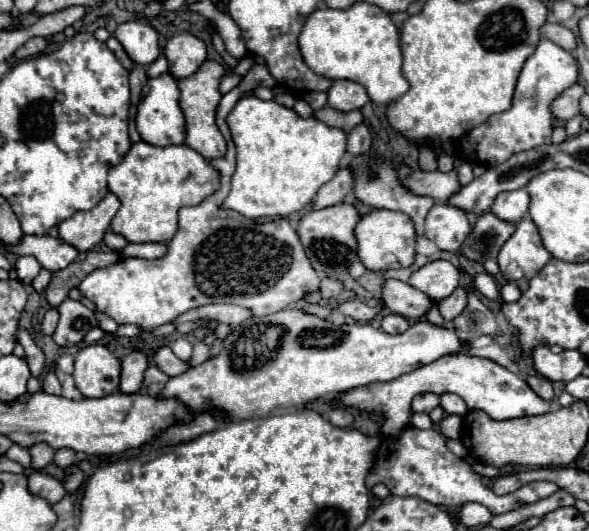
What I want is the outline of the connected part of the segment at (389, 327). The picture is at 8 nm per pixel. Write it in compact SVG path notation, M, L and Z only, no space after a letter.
M395 313L385 315L383 321L381 321L381 329L383 329L385 333L391 333L391 335L403 333L407 327L409 327L409 321L407 321L405 317L401 317L401 315L395 315Z

